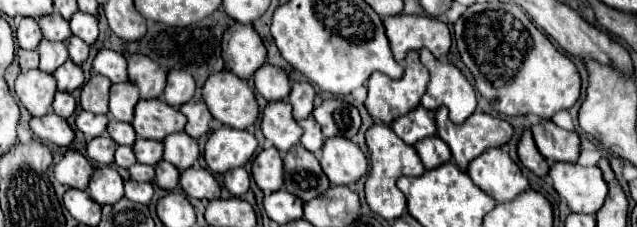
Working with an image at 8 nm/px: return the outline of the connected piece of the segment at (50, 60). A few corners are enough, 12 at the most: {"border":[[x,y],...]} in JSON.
{"border":[[42,40],[40,70],[52,74],[68,60],[64,42]]}

